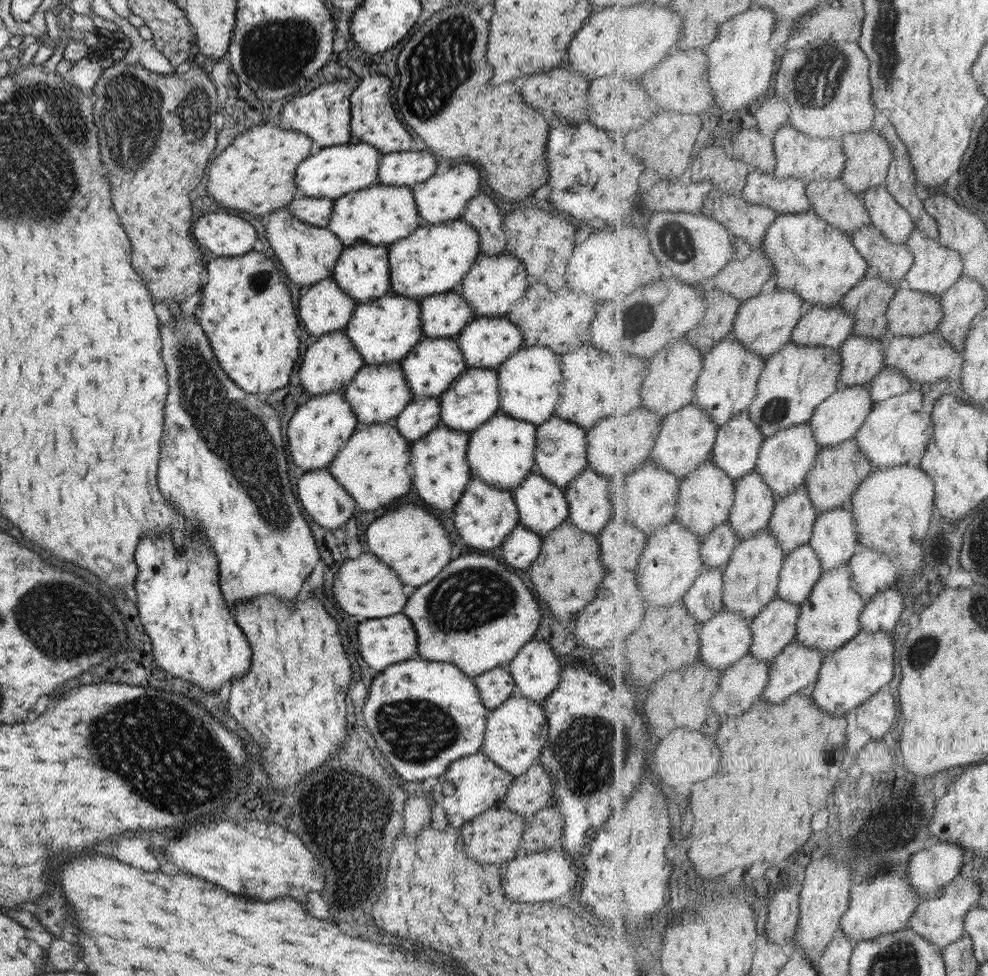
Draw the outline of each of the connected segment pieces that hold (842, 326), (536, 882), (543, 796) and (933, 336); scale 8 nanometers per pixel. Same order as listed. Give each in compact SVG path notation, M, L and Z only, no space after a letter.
M839 304L831 307L813 305L793 331L792 341L801 346L839 351L854 334L856 318Z
M563 849L543 850L535 854L523 854L519 858L508 860L507 868L503 872L503 892L511 900L519 902L545 902L545 900L557 900L563 894L569 894L571 888L577 884L575 866Z
M535 763L512 780L500 804L529 818L542 806L549 804L552 787L549 774L541 764Z
M937 330L918 337L894 336L885 346L885 368L901 369L905 376L923 386L938 381L945 382L945 376L949 376L955 368L963 368L965 362L964 354L959 354L953 344L949 344L945 339Z

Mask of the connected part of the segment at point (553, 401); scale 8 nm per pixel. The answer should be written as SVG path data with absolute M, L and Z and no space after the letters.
M545 345L519 347L495 368L498 376L499 412L540 425L547 420L560 400L561 367L558 356Z

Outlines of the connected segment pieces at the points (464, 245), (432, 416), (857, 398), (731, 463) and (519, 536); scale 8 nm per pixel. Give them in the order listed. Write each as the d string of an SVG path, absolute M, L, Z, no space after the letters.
M461 219L433 224L433 226L419 225L407 238L397 240L395 244L388 246L389 283L393 293L406 296L418 301L429 295L456 289L457 284L467 275L467 270L479 254L479 236L476 230L465 224Z
M417 397L402 408L392 420L396 429L409 443L421 438L426 432L439 425L440 400L438 397Z
M869 385L842 386L835 394L832 394L823 404L816 408L809 424L820 448L833 446L847 439L852 439L864 426L864 422L872 414L875 402Z
M750 410L737 413L720 427L711 457L737 481L756 470L765 436L751 418Z
M518 522L500 546L505 564L511 564L515 568L529 566L539 554L540 537Z

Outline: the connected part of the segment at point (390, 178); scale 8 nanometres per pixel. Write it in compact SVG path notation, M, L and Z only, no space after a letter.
M427 149L388 152L380 157L375 182L411 187L427 180L434 170L435 158Z

